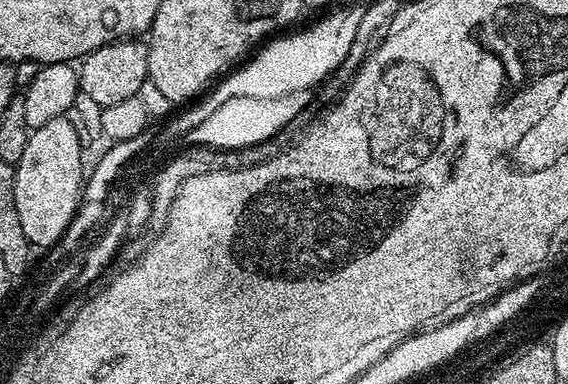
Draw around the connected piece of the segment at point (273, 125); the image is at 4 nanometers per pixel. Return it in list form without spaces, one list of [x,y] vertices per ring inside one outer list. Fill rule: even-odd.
[[[308,89],[272,99],[233,97],[224,103],[224,107],[220,107],[220,111],[212,111],[204,123],[192,127],[192,131],[186,133],[184,141],[187,146],[205,145],[211,149],[243,149],[249,145],[258,145],[277,135],[285,125],[292,123],[292,119],[307,112],[311,108],[310,101],[312,105],[312,93]]]

